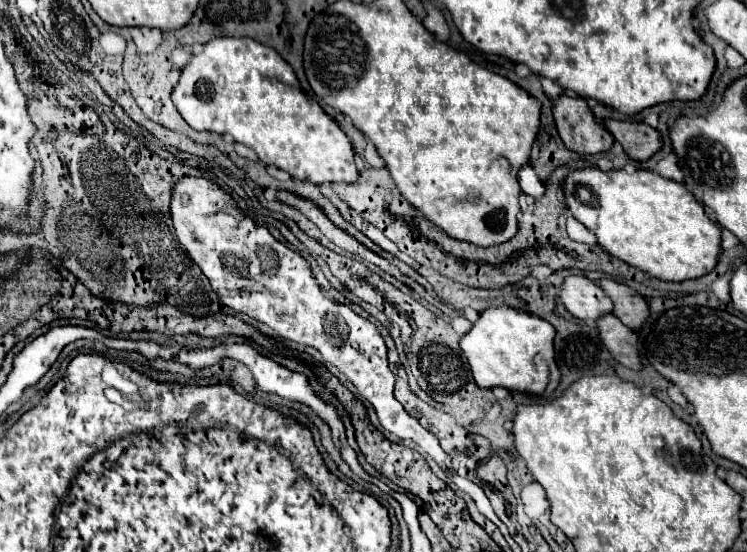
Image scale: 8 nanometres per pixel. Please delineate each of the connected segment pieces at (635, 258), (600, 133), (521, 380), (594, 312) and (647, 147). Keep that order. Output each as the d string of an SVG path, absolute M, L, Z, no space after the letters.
M577 169L571 171L565 181L565 203L571 215L581 221L591 233L597 235L599 245L613 253L613 257L657 277L661 281L685 281L711 273L721 253L721 229L707 217L703 205L699 205L693 193L671 179L665 179L653 171L601 171L601 169Z
M561 95L555 99L553 117L567 149L579 155L595 155L611 149L613 137L601 125L597 125L583 97Z
M493 307L479 315L473 329L461 339L461 351L465 353L473 379L483 389L505 387L527 395L551 395L561 373L555 363L555 329L541 317L517 311L511 307Z
M581 275L565 279L561 299L569 313L581 321L597 321L613 311L613 301L603 293L603 289Z
M605 121L605 127L611 131L615 141L619 141L625 153L635 161L647 161L661 149L661 137L647 123L623 123L623 121Z

